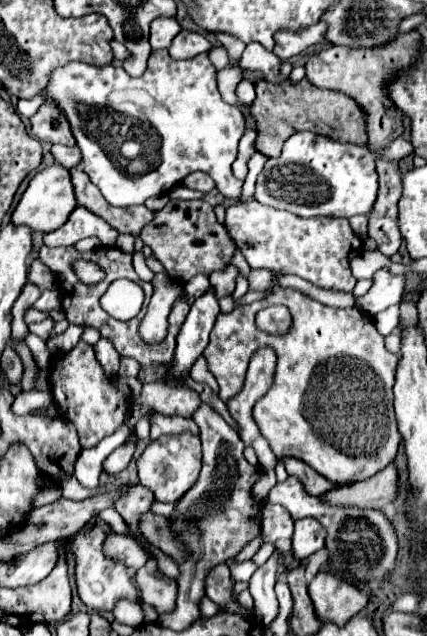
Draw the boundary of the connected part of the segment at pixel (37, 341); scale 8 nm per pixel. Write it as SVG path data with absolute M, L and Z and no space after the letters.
M29 333L25 338L25 343L32 352L33 358L38 368L45 370L50 365L51 353L46 346L46 342L39 336Z

